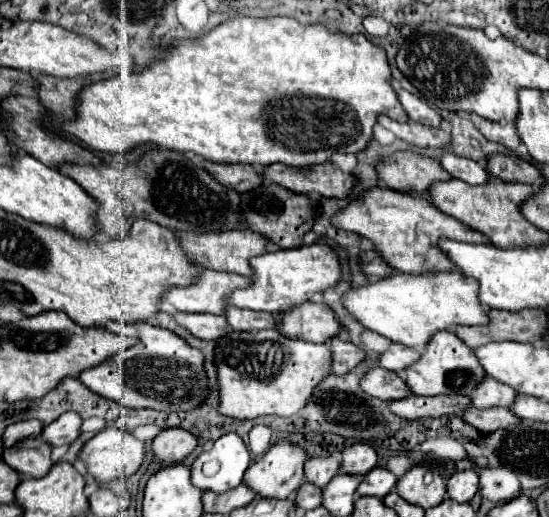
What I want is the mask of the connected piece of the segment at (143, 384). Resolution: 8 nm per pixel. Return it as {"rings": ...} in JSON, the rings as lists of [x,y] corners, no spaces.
{"rings":[[[136,323],[136,329],[140,333],[140,345],[110,357],[100,367],[82,371],[80,381],[94,393],[132,409],[178,413],[192,411],[202,405],[208,397],[208,377],[200,349],[188,345],[176,333],[152,323]]]}

